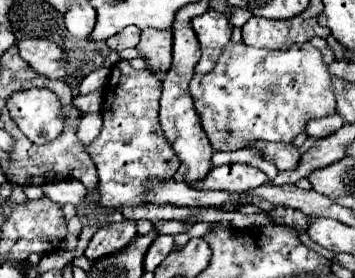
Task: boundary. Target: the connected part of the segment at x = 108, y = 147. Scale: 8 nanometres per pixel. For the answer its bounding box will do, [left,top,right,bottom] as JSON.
[86,60,178,212]

